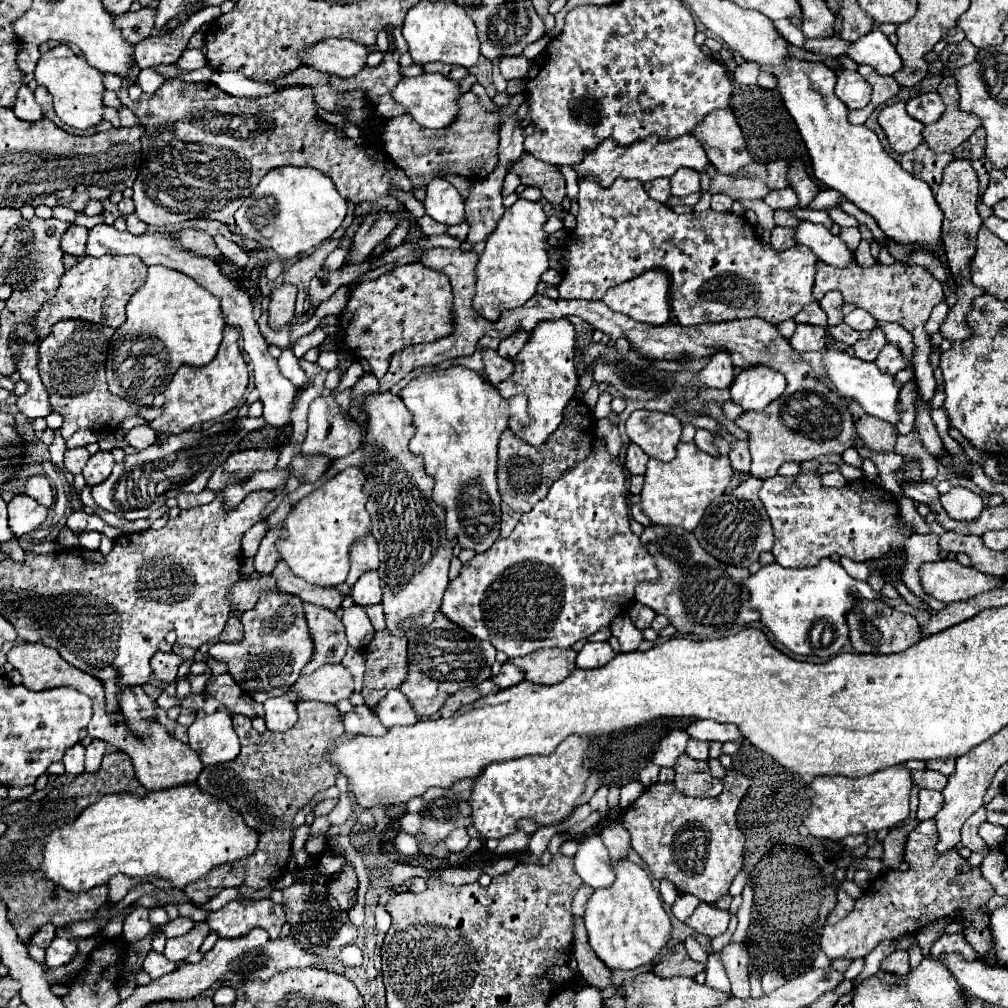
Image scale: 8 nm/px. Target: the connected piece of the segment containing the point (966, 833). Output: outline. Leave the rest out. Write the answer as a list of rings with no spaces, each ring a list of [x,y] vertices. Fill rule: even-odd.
[[[982,806],[980,810],[976,810],[962,826],[962,846],[970,848],[972,852],[986,852],[986,842],[978,836],[978,826],[986,820],[986,808]]]

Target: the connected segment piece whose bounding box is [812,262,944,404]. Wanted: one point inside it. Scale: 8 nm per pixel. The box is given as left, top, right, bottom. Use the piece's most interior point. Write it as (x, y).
(898, 293)

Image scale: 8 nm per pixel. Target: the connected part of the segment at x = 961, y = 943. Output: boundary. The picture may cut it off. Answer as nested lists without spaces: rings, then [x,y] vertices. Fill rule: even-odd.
[[[962,932],[940,936],[940,938],[934,942],[932,950],[930,950],[930,954],[932,954],[934,958],[936,958],[938,954],[944,954],[944,952],[960,952],[966,960],[976,960],[976,958],[978,958],[978,954],[974,954],[972,946],[968,944],[968,940],[964,938]]]

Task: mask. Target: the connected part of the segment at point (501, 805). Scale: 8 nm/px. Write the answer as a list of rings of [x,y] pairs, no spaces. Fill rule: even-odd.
[[[568,736],[550,756],[526,756],[526,758],[496,762],[496,764],[486,766],[474,778],[470,798],[468,798],[468,804],[472,808],[472,824],[478,830],[478,834],[484,840],[490,840],[490,838],[498,840],[498,838],[514,834],[518,830],[516,824],[522,818],[530,818],[538,826],[552,826],[552,824],[558,824],[564,818],[568,818],[570,812],[578,806],[578,800],[582,798],[586,780],[590,776],[590,770],[586,766],[586,762],[588,762],[588,754],[586,754],[588,746],[590,746],[588,738],[584,738],[584,736]]]

